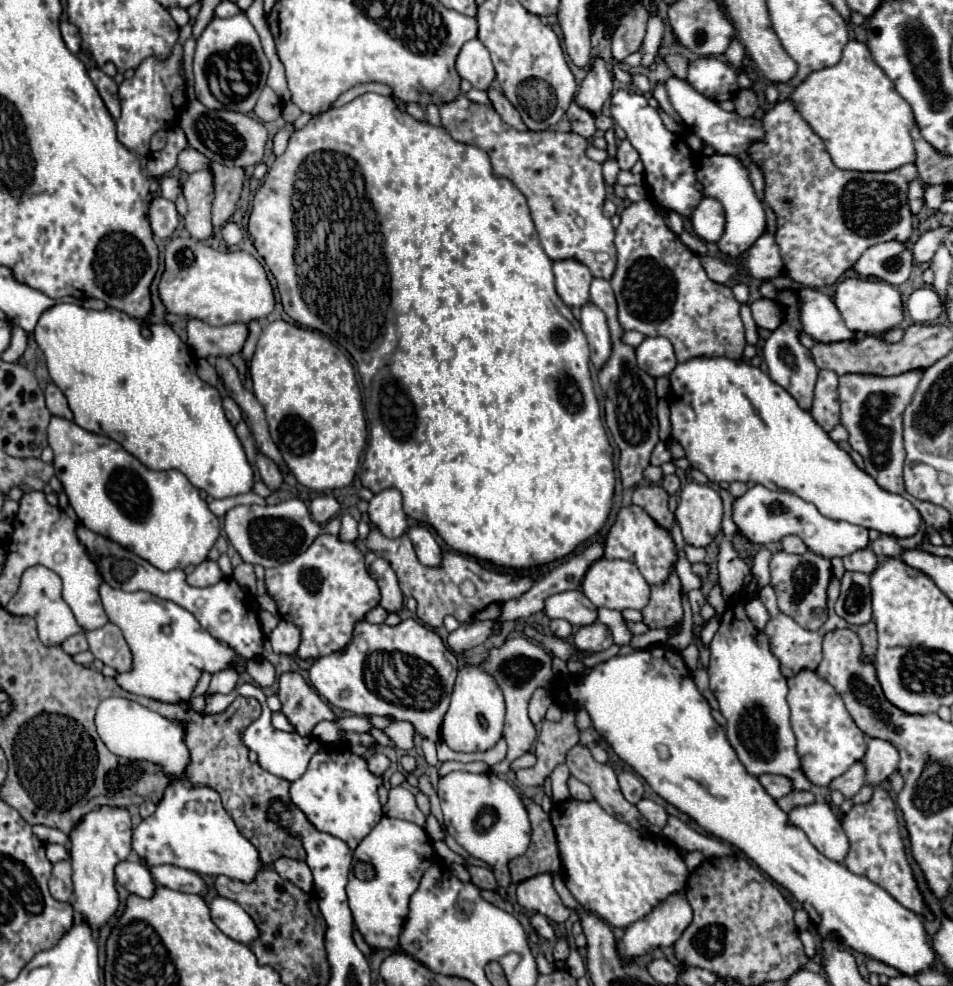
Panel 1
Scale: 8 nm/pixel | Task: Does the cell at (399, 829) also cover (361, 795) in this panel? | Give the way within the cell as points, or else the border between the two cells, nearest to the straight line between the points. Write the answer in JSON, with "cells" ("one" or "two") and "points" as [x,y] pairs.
{"cells":"two","points":[[353,851],[374,829],[374,826],[380,822],[382,816],[386,814]]}

